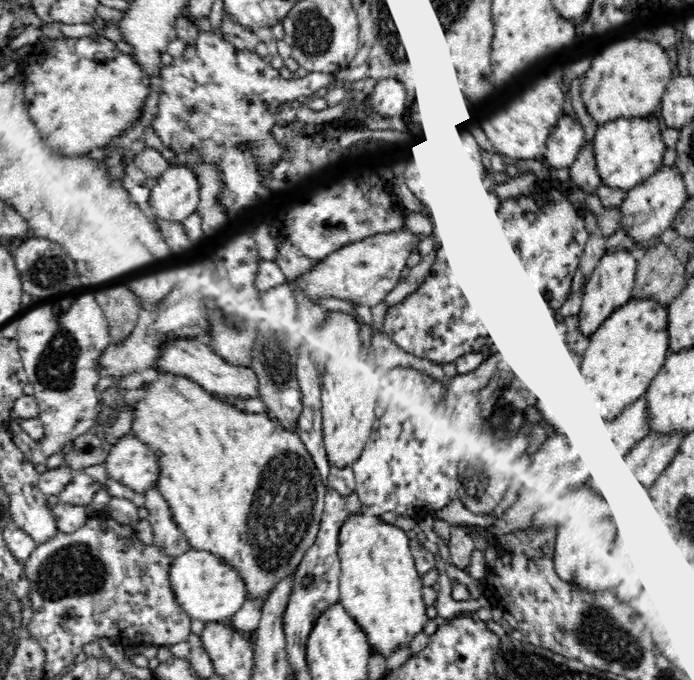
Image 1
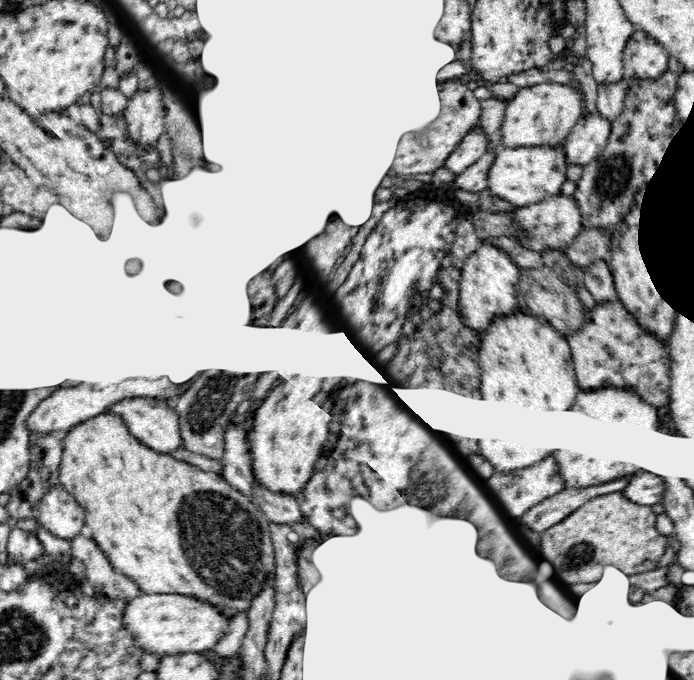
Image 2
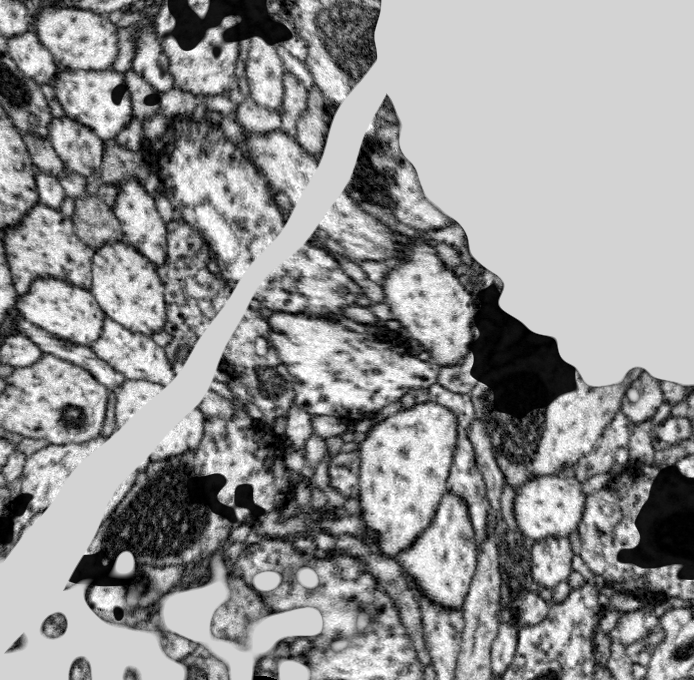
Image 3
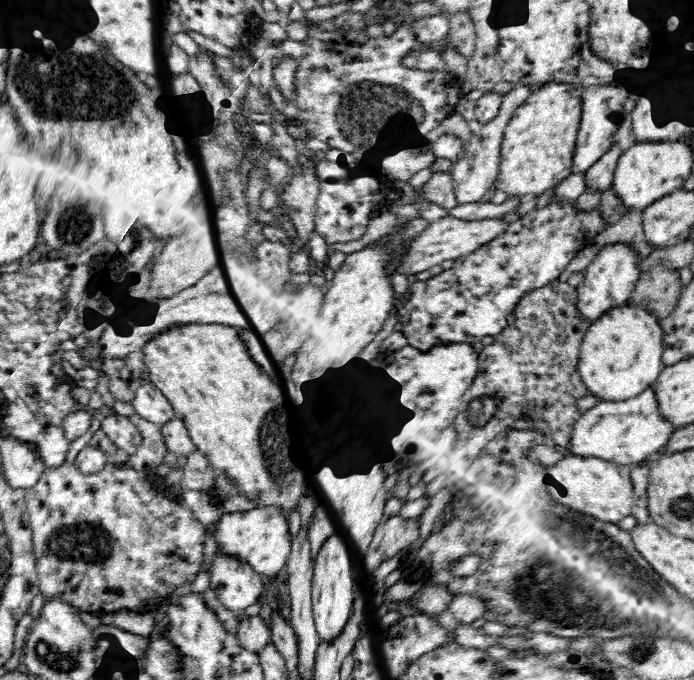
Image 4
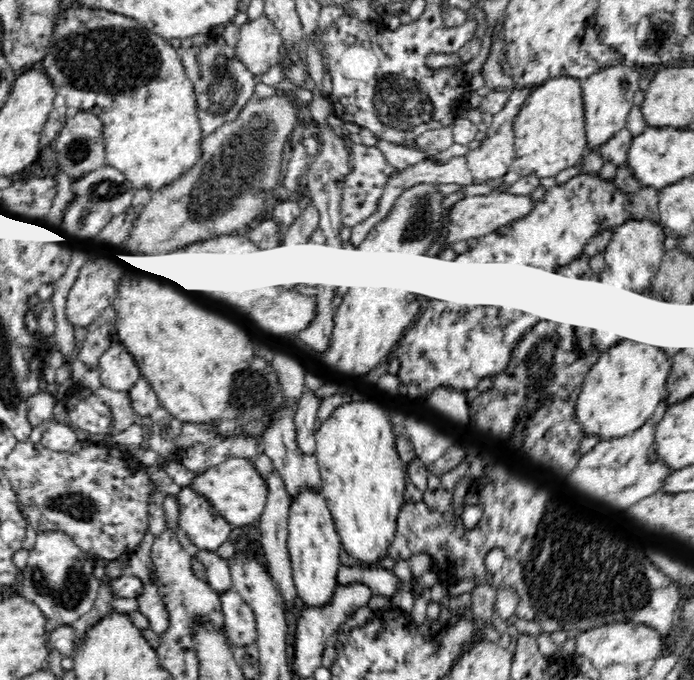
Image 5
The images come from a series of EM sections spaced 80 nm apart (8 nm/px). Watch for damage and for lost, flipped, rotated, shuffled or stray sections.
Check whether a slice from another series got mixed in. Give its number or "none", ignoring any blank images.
none

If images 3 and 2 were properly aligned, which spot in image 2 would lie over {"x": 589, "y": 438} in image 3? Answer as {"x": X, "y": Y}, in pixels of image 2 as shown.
{"x": 122, "y": 551}

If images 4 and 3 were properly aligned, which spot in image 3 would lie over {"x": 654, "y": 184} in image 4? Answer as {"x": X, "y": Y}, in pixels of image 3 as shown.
{"x": 86, "y": 107}

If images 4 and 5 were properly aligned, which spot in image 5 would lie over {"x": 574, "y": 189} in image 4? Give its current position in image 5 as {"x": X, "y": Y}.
{"x": 585, "y": 174}

